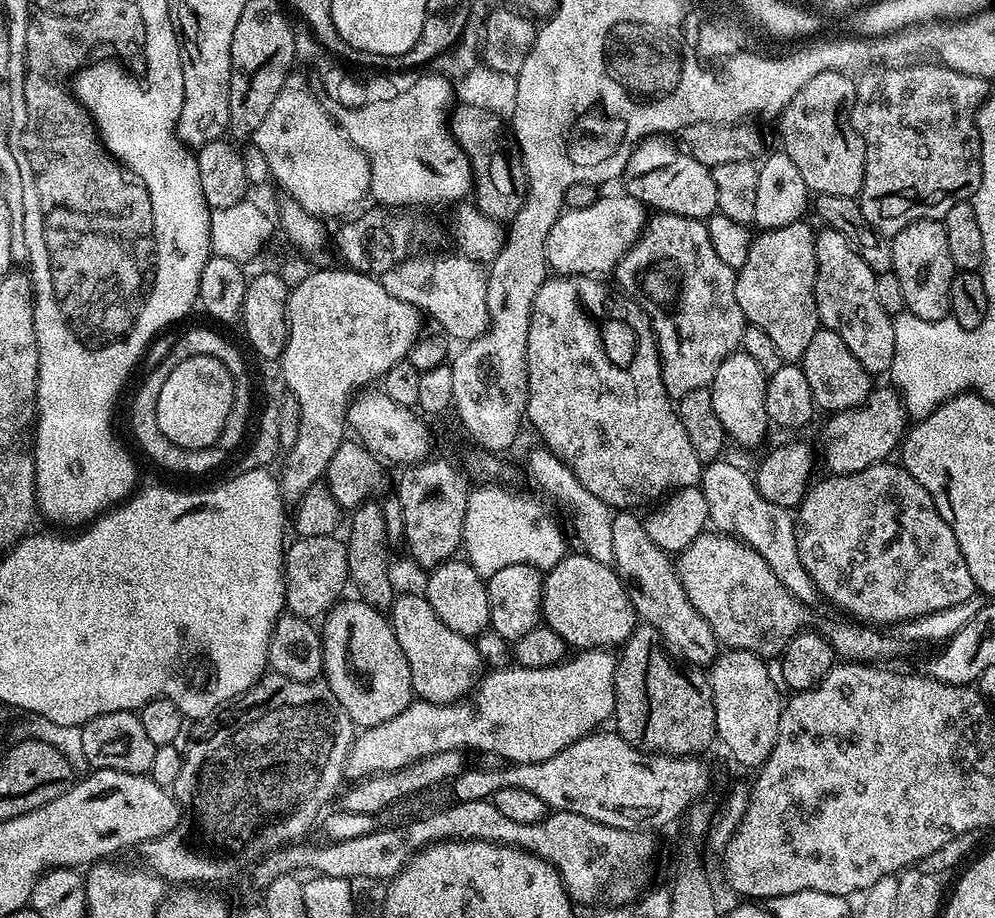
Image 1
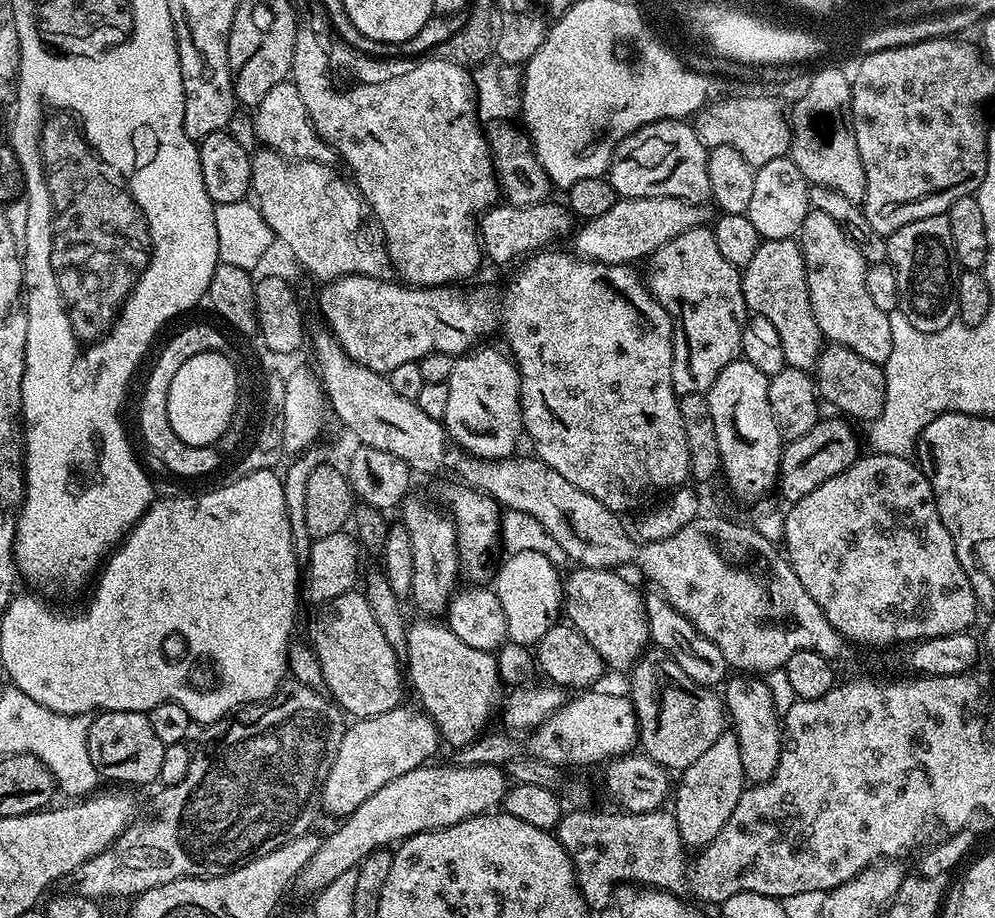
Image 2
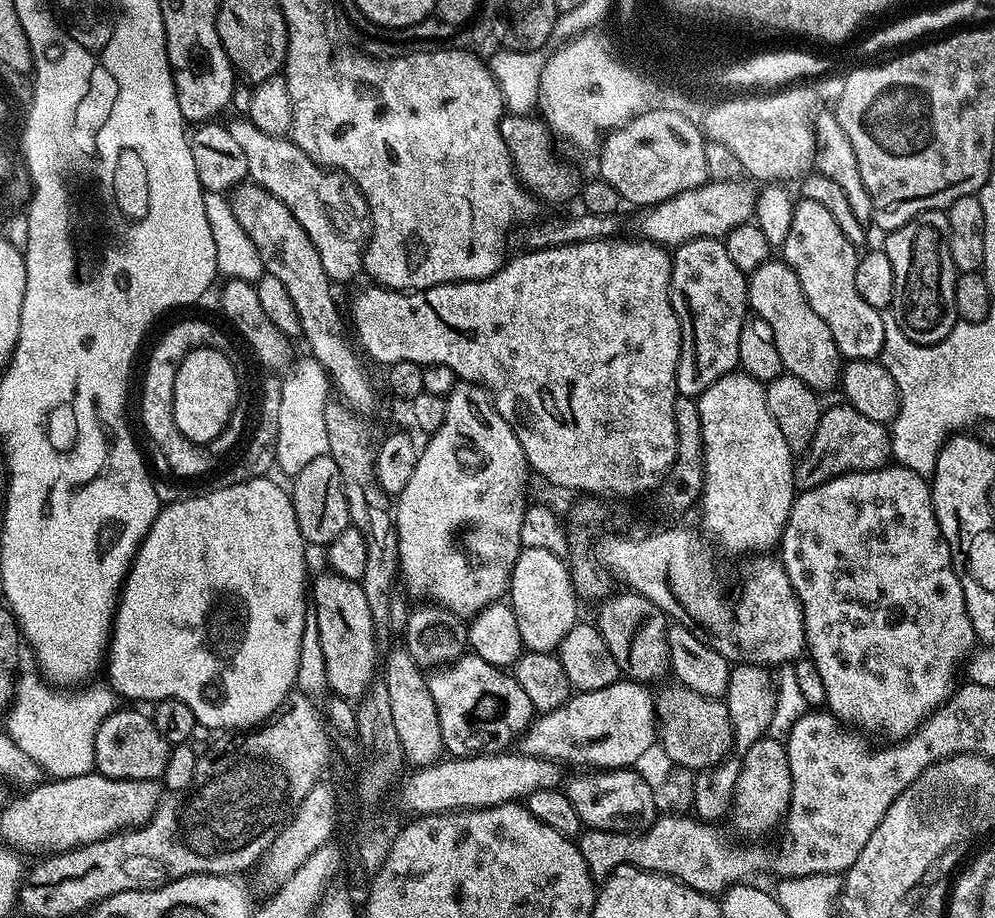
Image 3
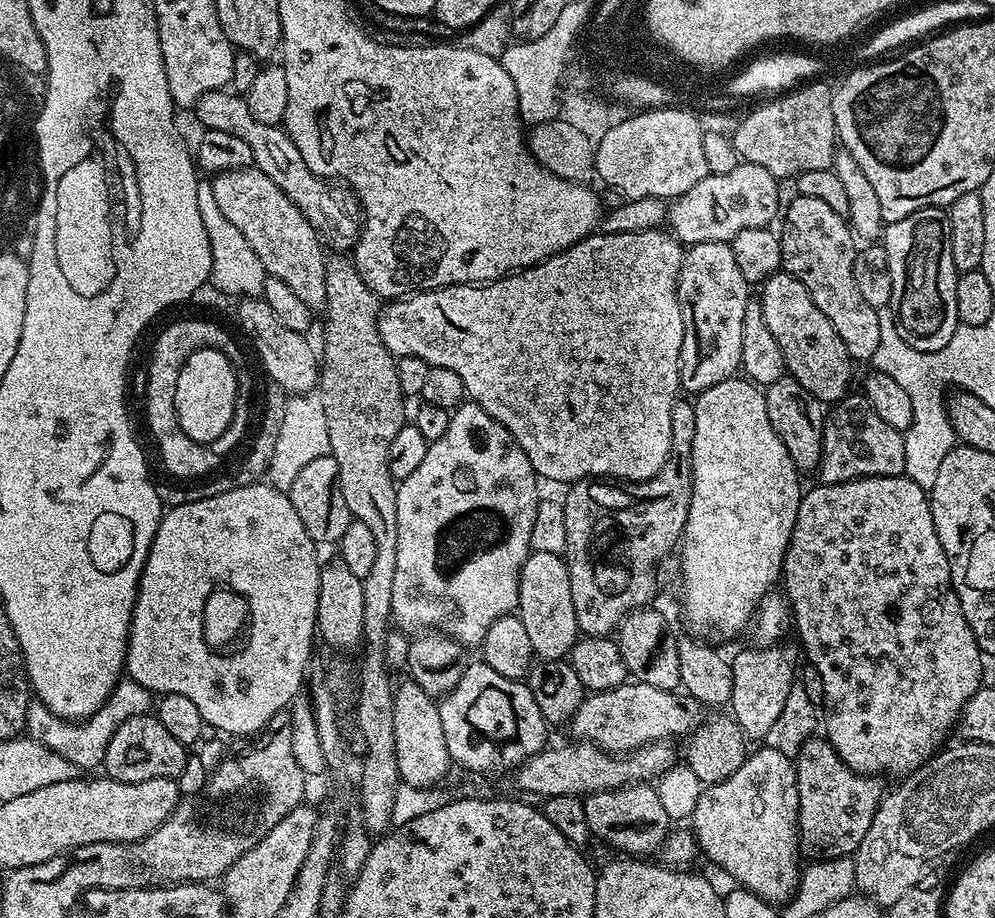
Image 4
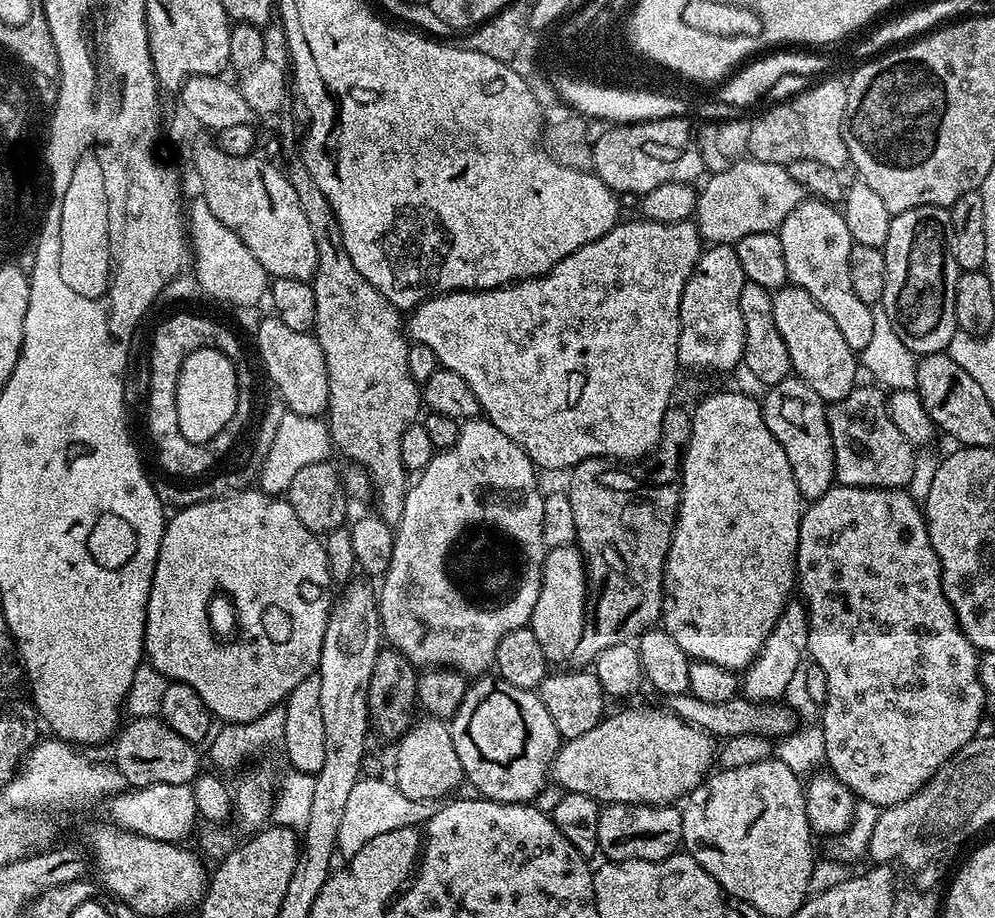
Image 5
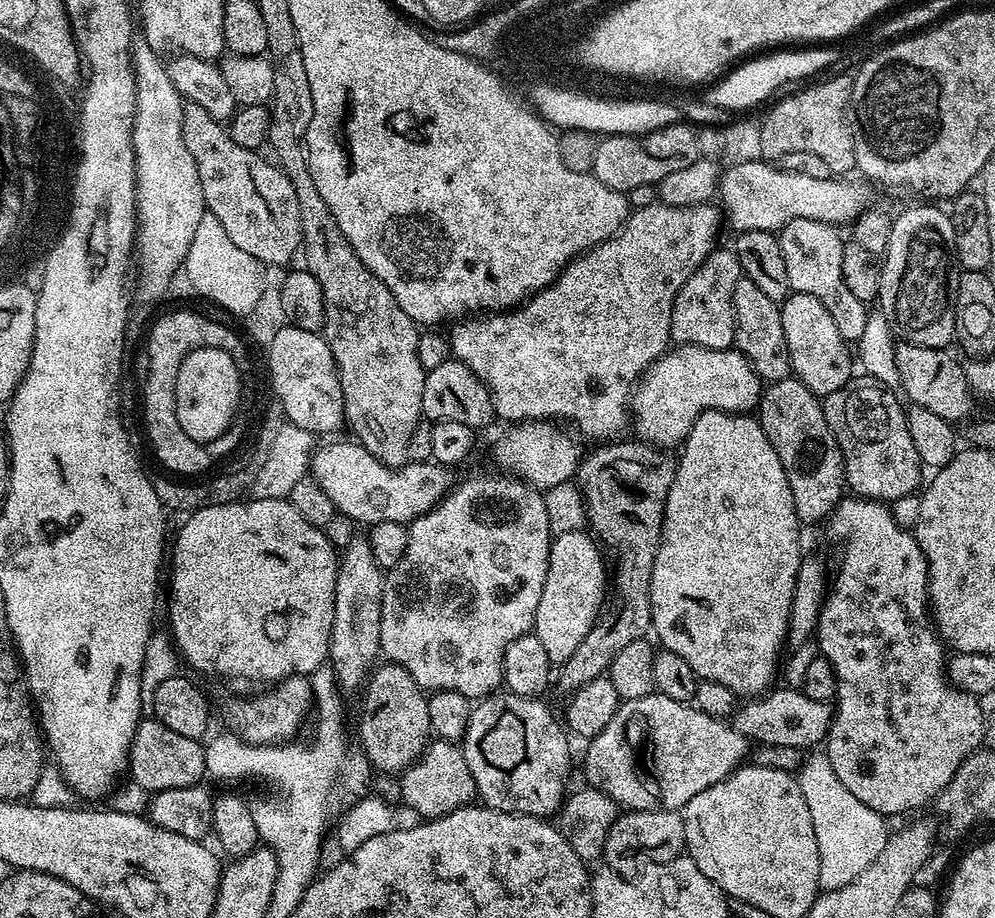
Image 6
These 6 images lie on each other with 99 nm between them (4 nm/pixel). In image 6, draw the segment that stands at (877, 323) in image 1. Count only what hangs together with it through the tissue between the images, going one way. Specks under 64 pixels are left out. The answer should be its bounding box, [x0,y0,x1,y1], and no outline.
[778,218,869,342]

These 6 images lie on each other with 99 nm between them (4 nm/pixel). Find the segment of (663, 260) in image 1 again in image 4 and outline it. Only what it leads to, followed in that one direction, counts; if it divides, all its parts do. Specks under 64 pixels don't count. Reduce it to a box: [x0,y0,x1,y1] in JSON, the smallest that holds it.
[678,242,750,394]

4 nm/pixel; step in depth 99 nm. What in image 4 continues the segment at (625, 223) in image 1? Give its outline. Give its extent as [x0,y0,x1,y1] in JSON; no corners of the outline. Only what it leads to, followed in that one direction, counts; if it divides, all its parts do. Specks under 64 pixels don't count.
[666,162,782,246]

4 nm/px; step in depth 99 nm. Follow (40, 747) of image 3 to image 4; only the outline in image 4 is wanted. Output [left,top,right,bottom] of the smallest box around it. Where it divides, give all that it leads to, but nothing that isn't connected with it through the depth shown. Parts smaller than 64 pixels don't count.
[25,678,153,769]

